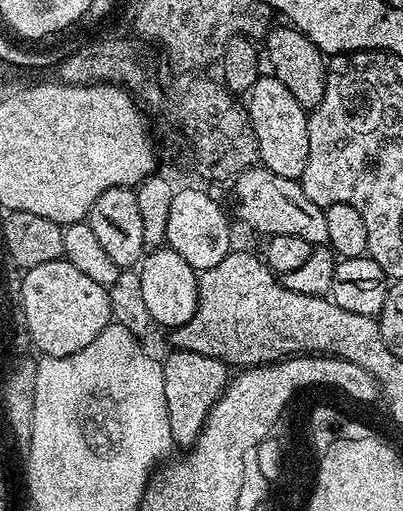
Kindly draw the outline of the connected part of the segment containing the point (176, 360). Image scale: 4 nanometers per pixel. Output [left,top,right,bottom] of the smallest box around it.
[161,349,229,447]

